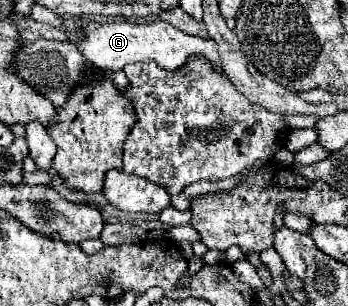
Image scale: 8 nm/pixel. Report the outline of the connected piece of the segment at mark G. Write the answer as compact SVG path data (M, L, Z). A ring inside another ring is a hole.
M128 20L122 22L84 22L80 26L84 38L76 42L76 48L80 54L96 64L98 68L110 68L110 70L122 70L126 64L140 62L140 60L154 60L166 70L176 70L191 56L202 56L210 61L215 68L221 67L220 58L213 40L200 40L200 37L184 34L176 28L172 28L168 22L152 22L152 24L132 24Z

